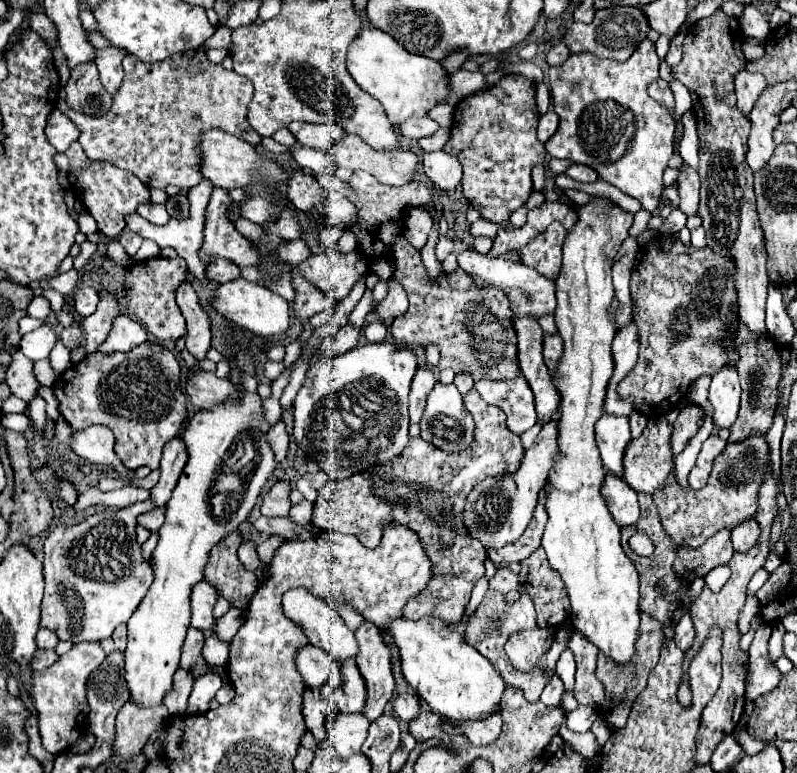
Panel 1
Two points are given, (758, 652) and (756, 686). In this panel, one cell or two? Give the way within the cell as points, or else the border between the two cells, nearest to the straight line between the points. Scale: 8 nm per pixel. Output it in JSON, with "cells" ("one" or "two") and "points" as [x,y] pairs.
{"cells":"one","points":[[754,660]]}

